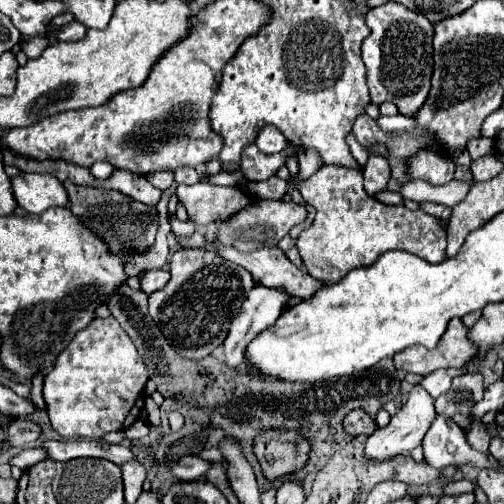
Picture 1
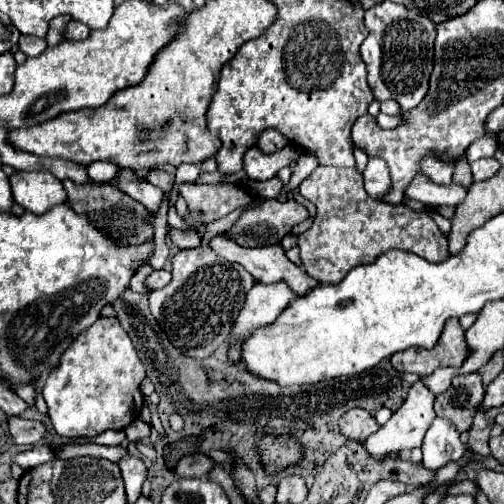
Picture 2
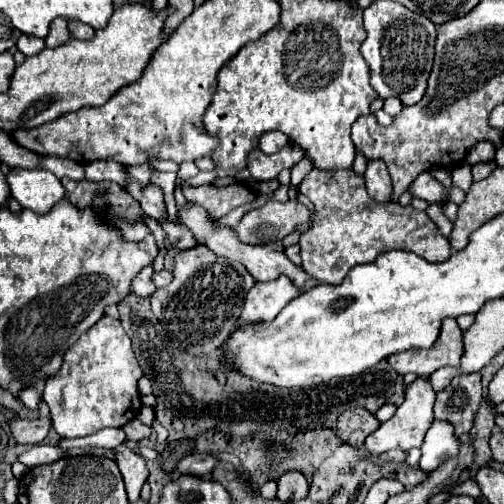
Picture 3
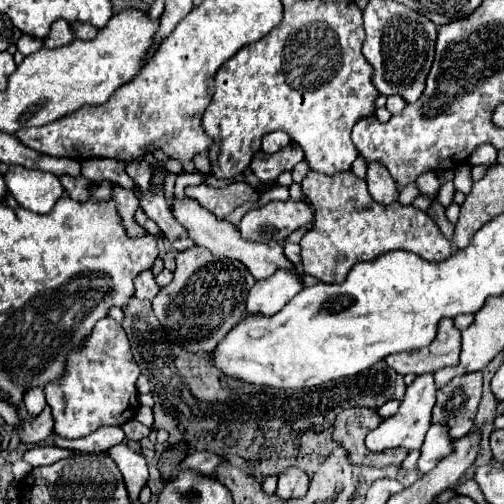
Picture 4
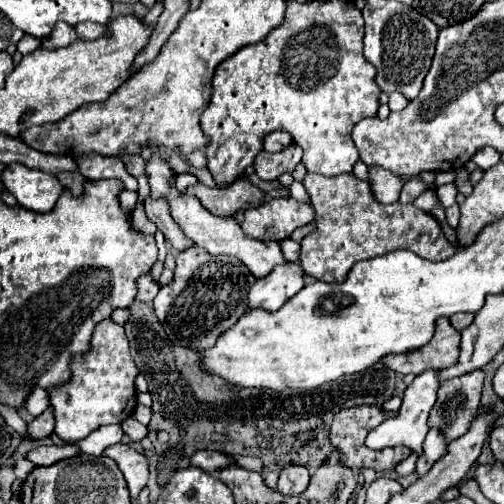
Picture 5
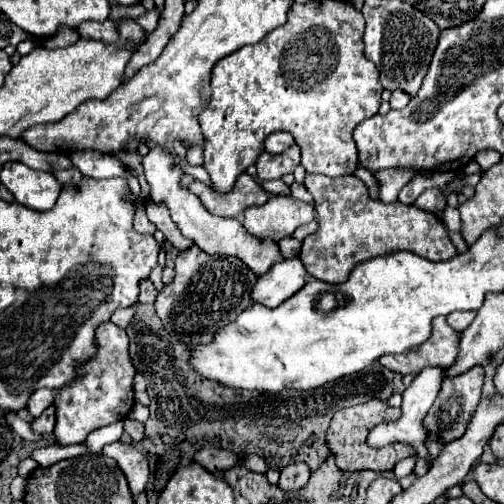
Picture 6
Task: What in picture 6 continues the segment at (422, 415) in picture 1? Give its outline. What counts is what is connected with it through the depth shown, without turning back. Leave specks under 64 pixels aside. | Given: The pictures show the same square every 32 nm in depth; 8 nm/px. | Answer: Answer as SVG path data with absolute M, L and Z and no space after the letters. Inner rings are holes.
M428 366L428 368L420 370L416 374L416 378L412 380L412 384L404 390L402 416L396 422L378 424L376 428L372 428L372 432L368 434L368 444L374 446L374 448L380 448L380 446L386 446L386 444L392 444L392 442L406 442L406 444L412 444L418 450L418 454L420 454L420 450L424 448L424 436L426 436L426 428L422 426L422 418L426 416L426 412L434 404L434 400L436 400L438 392L440 392L440 386L442 386L442 380L444 378L446 378L446 368Z

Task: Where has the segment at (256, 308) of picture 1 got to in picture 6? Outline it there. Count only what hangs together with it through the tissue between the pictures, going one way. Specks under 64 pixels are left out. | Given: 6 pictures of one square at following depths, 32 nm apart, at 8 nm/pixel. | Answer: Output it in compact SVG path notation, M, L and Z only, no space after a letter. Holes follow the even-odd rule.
M300 256L276 262L264 276L260 276L252 288L252 300L276 308L286 298L296 294L298 288L306 284L306 268L298 258Z

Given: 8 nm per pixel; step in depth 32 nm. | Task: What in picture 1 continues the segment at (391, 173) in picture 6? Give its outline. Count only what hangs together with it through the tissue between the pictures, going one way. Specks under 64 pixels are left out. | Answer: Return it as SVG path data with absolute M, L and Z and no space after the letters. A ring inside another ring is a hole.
M370 156L368 164L364 168L364 188L370 196L376 196L380 192L386 190L390 180L390 170L388 170L388 162L382 156Z

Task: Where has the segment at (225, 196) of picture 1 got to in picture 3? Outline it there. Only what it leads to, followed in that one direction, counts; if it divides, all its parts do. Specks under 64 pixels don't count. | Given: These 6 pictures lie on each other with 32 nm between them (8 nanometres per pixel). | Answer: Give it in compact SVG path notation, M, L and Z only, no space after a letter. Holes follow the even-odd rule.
M234 182L230 186L224 188L214 188L214 186L184 186L184 196L188 202L194 202L198 206L202 206L212 218L222 218L226 216L230 210L246 204L246 202L254 202L256 194L244 186L242 182Z

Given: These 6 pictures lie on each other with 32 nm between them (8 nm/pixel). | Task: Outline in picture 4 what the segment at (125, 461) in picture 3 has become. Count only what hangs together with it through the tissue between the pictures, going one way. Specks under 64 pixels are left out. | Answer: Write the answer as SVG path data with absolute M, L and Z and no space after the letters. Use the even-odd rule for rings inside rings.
M116 444L108 450L108 456L112 456L112 460L118 464L122 476L124 476L124 482L126 482L126 488L128 488L128 494L130 494L130 500L138 500L138 494L140 490L144 488L146 480L148 480L148 466L146 466L146 458L142 454L138 454L136 450L132 450L128 444Z

